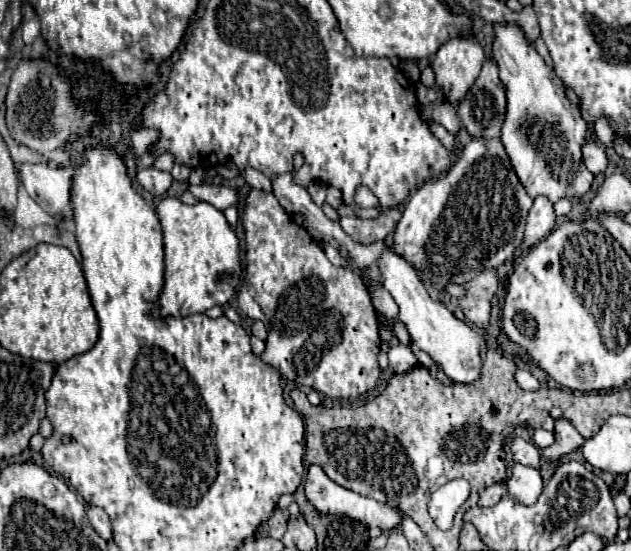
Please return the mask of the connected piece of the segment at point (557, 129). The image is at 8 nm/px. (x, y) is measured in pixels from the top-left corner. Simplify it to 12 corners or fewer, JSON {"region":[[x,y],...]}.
{"region":[[494,25],[502,143],[532,199],[586,195],[578,105],[518,25]]}

